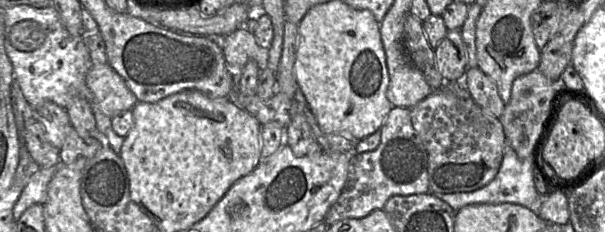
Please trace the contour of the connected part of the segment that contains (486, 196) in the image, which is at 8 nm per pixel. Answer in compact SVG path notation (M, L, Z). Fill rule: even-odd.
M507 144L504 148L501 165L496 176L487 185L471 192L455 192L451 194L435 194L438 198L449 204L455 211L471 204L500 204L513 203L525 206L538 214L541 194L535 188L533 168L529 159L520 159L515 150Z

